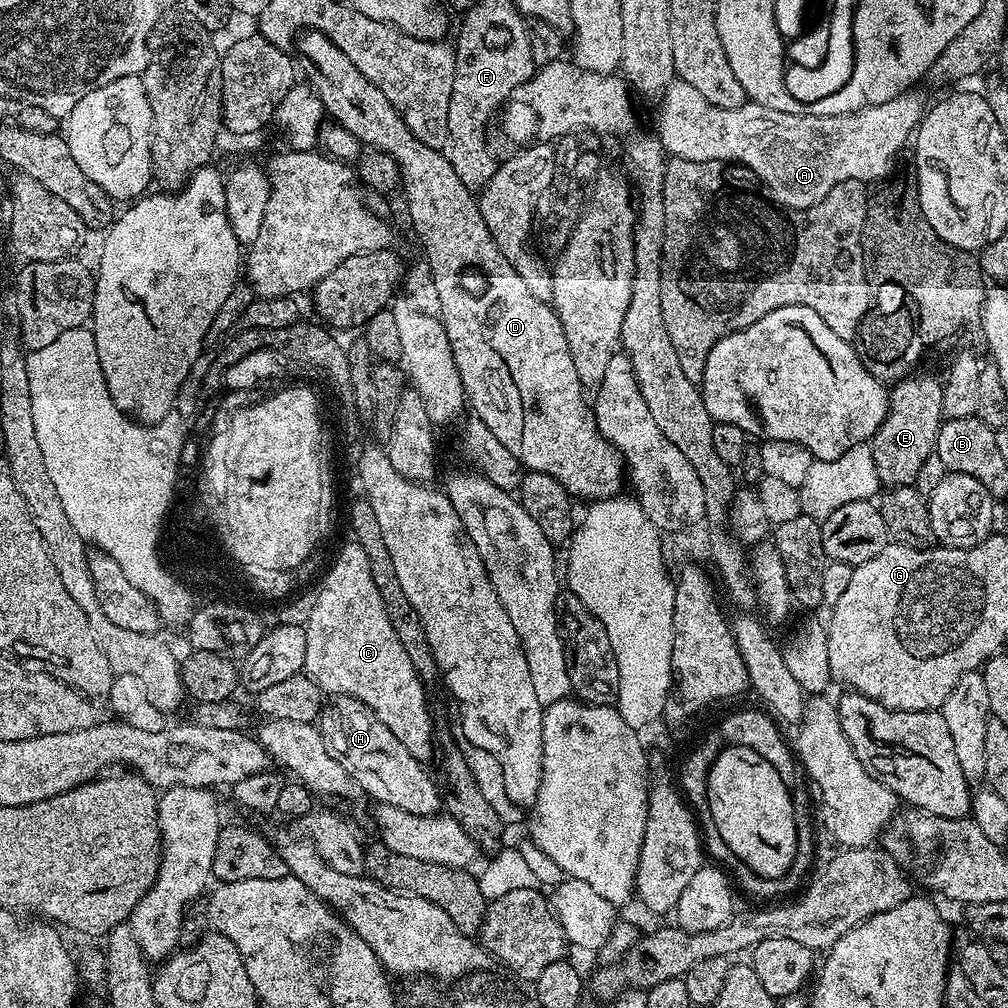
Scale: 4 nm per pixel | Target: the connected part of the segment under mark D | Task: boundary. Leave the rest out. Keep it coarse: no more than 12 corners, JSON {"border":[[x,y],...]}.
{"border":[[326,38],[307,83],[394,158],[475,419],[573,498],[621,495],[556,309],[441,149]]}

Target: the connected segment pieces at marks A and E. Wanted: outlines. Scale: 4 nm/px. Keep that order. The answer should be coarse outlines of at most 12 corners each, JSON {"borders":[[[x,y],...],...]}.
{"borders":[[[917,90],[842,114],[664,91],[669,157],[751,170],[809,208],[879,182],[926,111]],[[939,379],[891,385],[888,417],[870,441],[885,489],[915,485],[934,455]]]}

